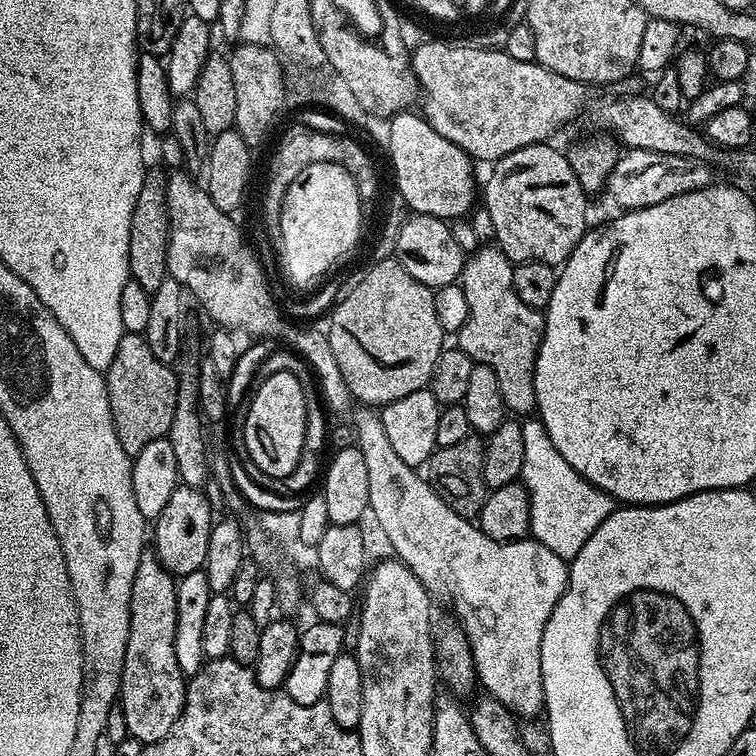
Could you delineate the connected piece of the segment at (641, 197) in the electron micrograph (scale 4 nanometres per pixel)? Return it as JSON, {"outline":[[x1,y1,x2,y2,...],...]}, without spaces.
{"outline":[[633,148,621,155,620,161,608,175,607,195,616,199,617,209,631,210,654,206,658,202,666,202,666,198,674,198,678,194,693,192,699,188,707,188,713,183,714,176,703,160,675,156,674,154,658,154,650,150]]}

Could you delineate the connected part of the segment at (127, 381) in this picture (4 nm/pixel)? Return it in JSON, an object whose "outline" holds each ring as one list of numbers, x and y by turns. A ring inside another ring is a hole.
{"outline":[[125,333,119,340,118,351,111,366,105,371,107,392,110,398,110,414,113,415,114,430,122,449,131,457,137,456,148,443,167,437,170,422,174,422,174,408,177,405,177,382,179,377,173,367,156,358,141,333]]}

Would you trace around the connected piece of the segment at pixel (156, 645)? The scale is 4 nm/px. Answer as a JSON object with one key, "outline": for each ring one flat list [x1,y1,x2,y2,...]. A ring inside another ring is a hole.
{"outline":[[146,550,138,562,138,570,134,570,134,590,130,594,130,638,126,642,126,662,122,666,122,682,120,683,120,699,118,701,119,711,124,711,124,724,128,727,127,735,136,740,140,740,144,746,158,742,166,738,166,734,172,732,172,728,178,722,178,718,184,712,184,699,188,685,184,671,178,666,178,658,174,658,174,630,178,626,178,598,176,597,177,577,167,572,162,566,162,562,157,558,155,551]]}

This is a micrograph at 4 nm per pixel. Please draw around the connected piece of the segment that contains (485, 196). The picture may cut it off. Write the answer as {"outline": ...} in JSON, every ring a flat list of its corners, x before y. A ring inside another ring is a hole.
{"outline":[[551,143,522,146,522,150,514,150,501,160,491,165,492,173,488,181,482,184,482,204,490,214,490,222,494,222,494,240,513,265,525,264,527,260,563,265,568,255,578,246,578,242,589,231,588,200,582,190,574,170,570,166,567,155,563,151,551,148]]}

